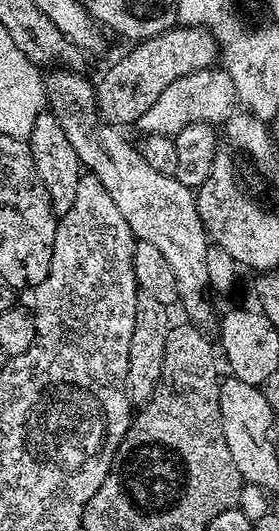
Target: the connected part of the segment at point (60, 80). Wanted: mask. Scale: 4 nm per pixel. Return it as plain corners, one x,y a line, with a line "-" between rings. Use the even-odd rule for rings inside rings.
57,67
46,72
43,77
48,104
51,106
52,112
60,116
63,135
67,135
71,147
75,147
75,155
80,159
82,166
88,172
94,173
99,178
104,190
111,195
115,207
119,208
123,219
126,219
127,225
131,227
134,238
153,243
165,256
167,263
171,266
171,271
174,272
175,285
179,290
177,300
180,309
182,308
187,315
186,320
198,327
206,327
205,325
213,319
213,307
207,297
207,295
209,296
207,251
211,248
211,243
198,213
196,194
194,190
179,183
176,177
159,175
159,171
155,171
155,167
151,167
151,163
147,163
147,159
143,159
140,148
134,142
132,145
121,134
124,132
118,126
101,120
101,114
98,113
95,104
94,82
92,80
89,82
87,78
80,77
81,75
80,72
72,69
-
65,101
73,101
73,105
69,105
65,109

